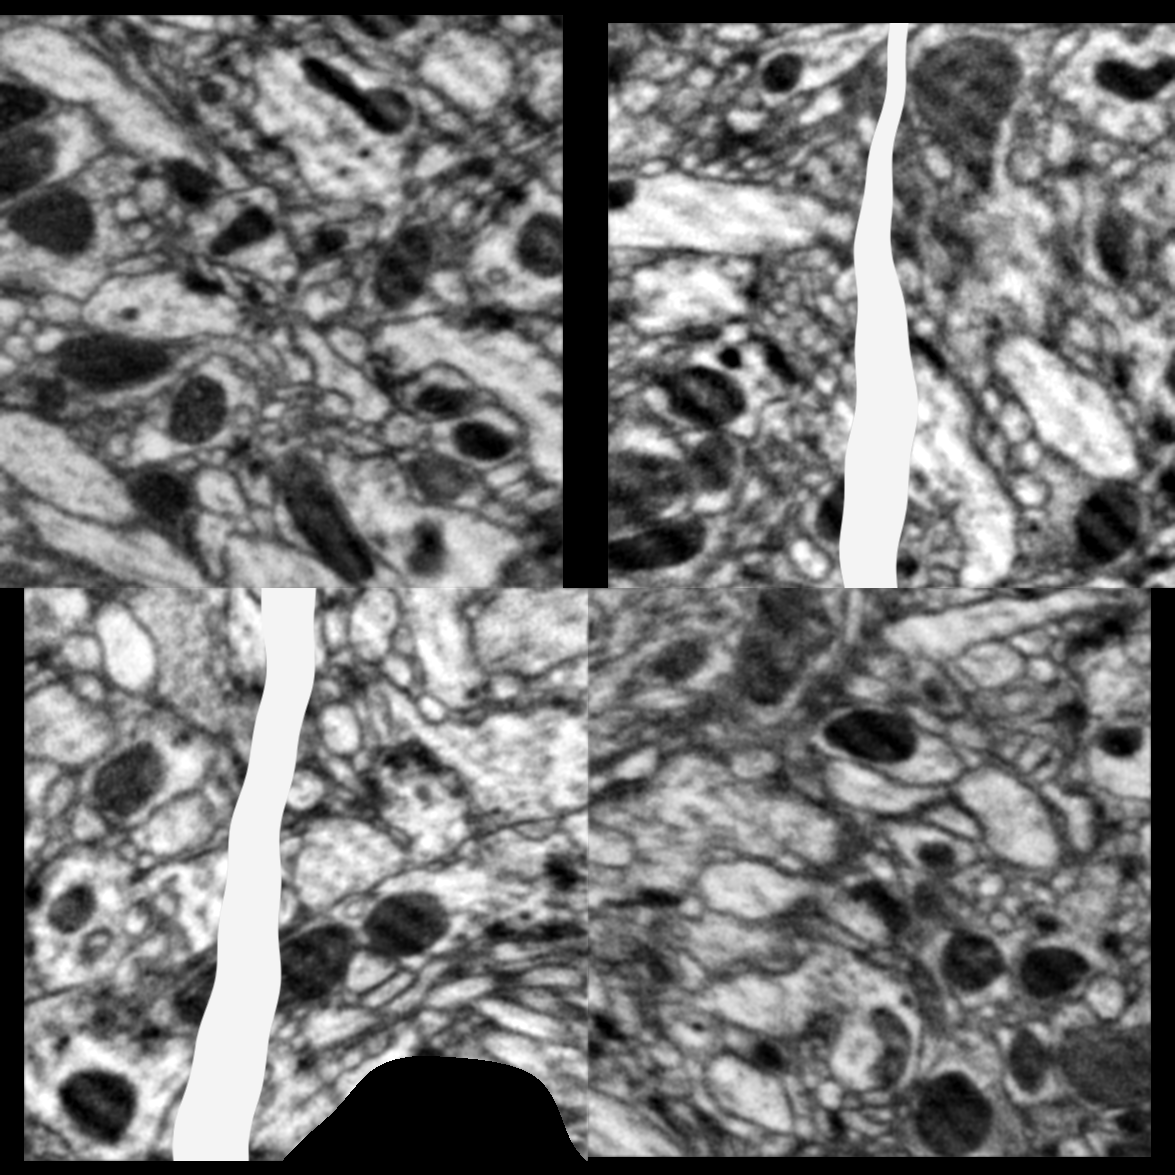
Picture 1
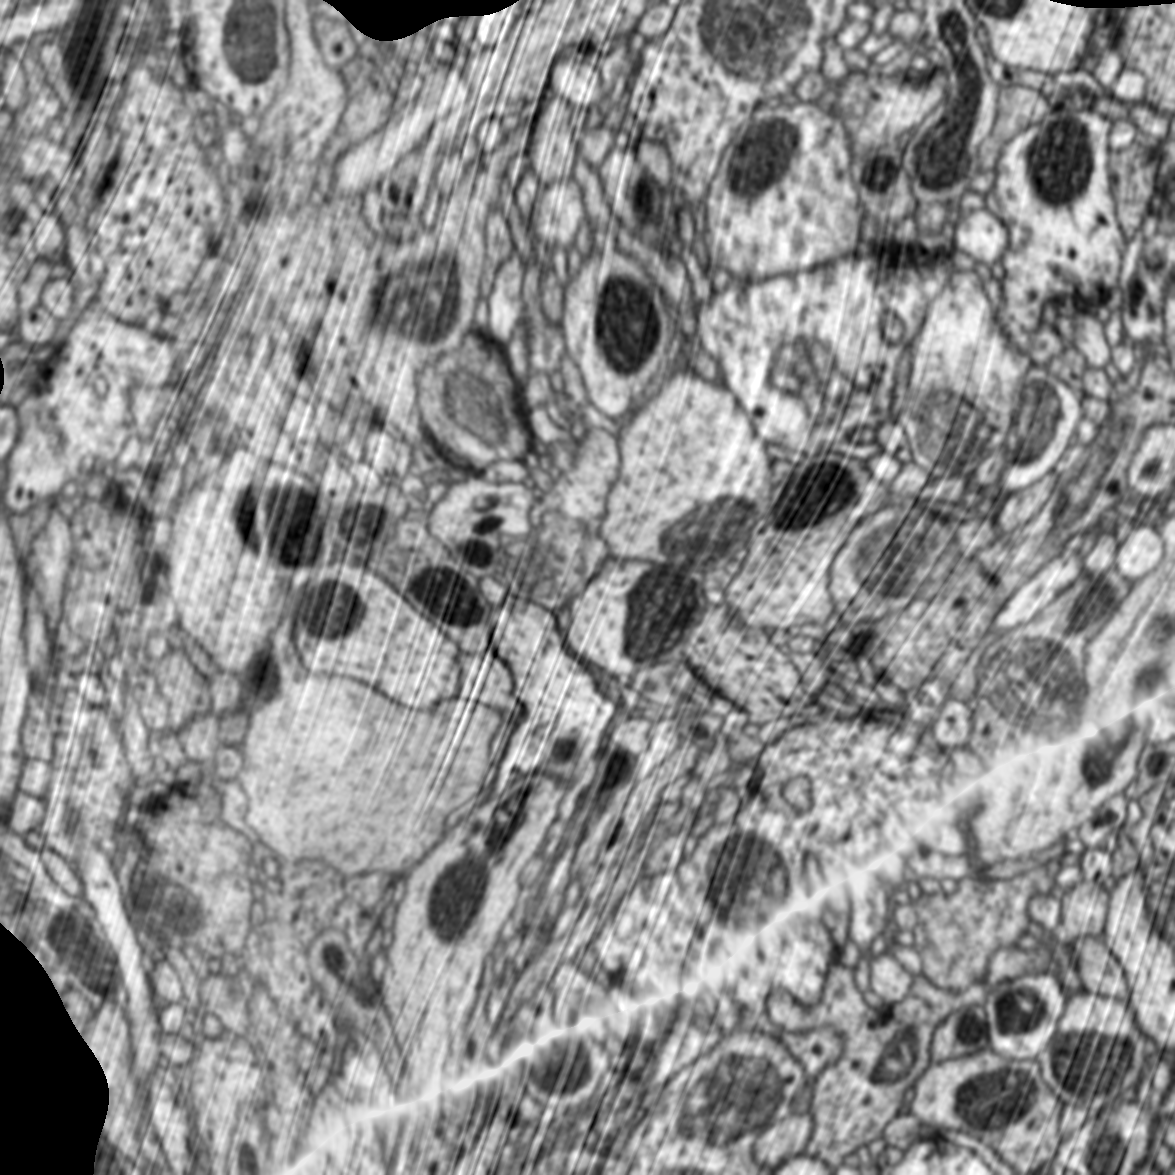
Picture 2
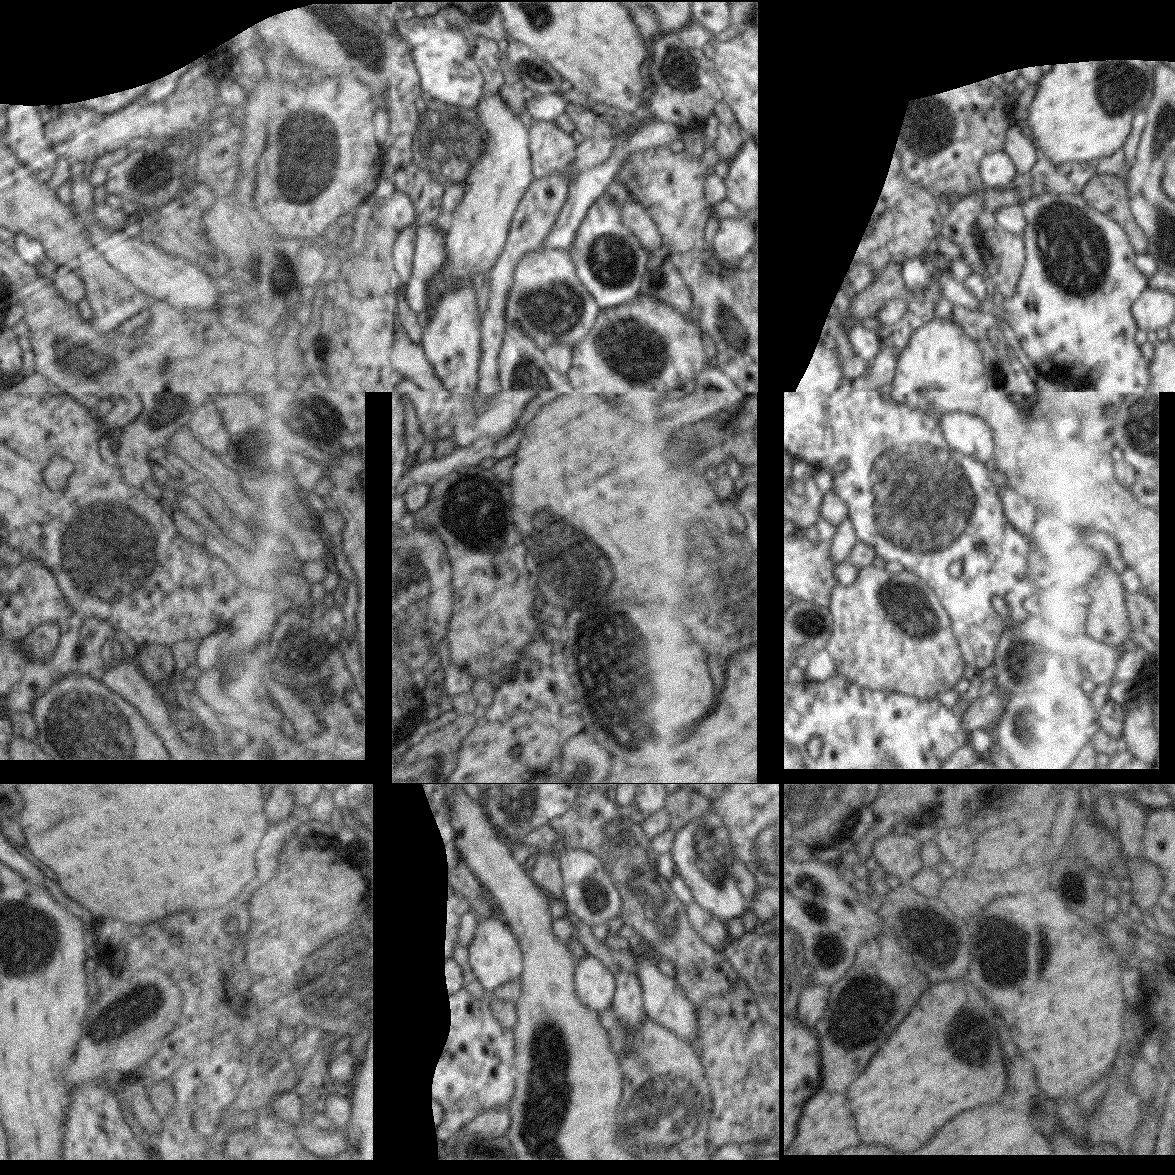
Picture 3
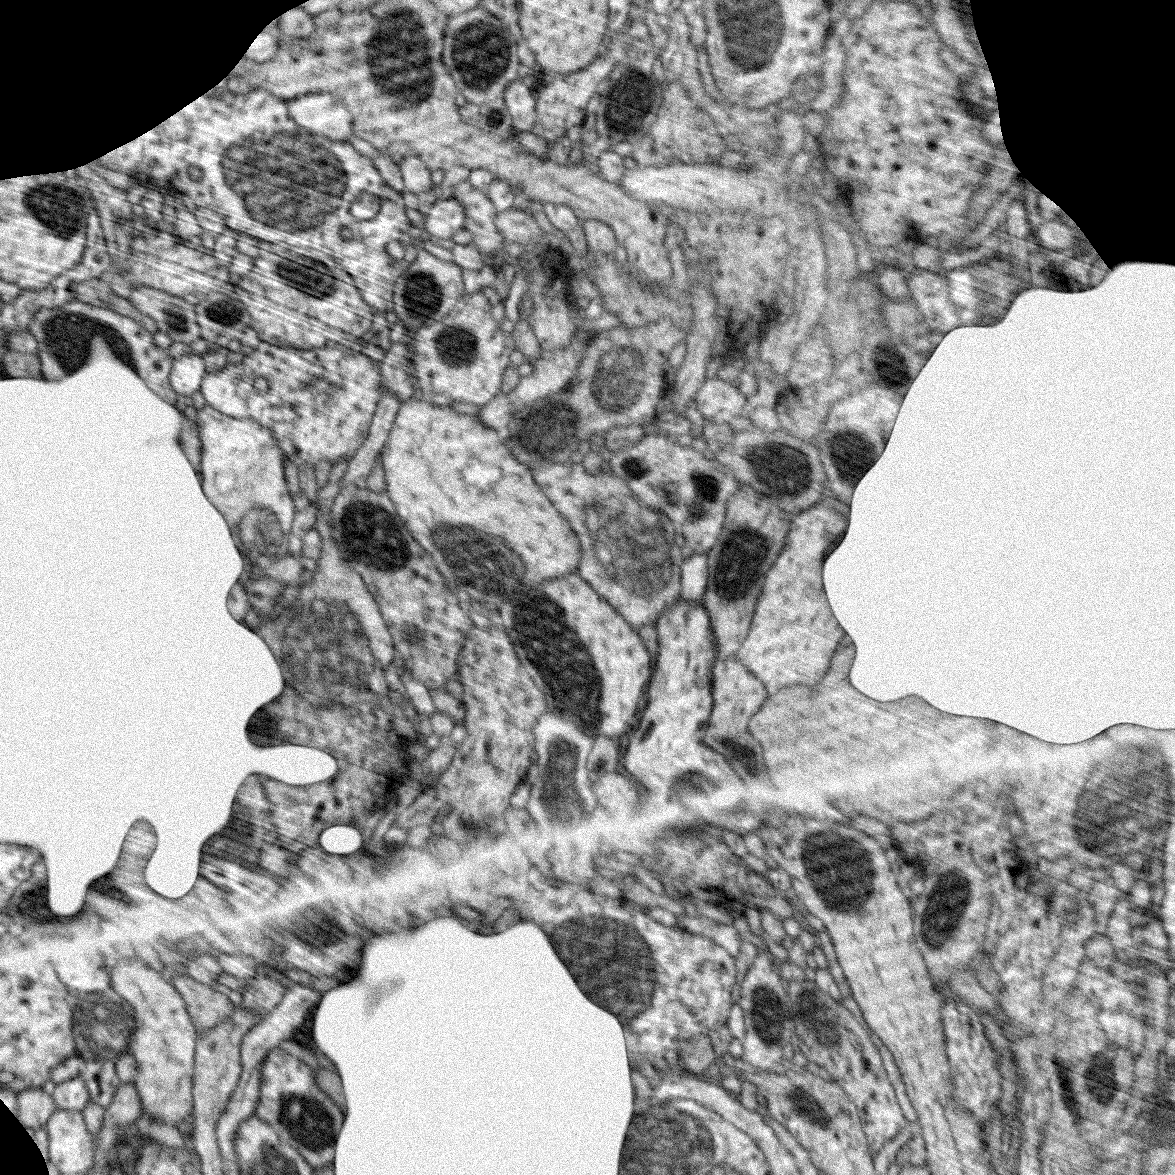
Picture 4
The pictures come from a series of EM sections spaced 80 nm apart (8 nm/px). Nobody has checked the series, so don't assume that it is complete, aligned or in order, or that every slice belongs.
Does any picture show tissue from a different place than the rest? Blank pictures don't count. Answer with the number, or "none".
1

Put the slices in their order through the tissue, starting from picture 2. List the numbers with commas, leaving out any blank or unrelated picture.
2, 3, 4

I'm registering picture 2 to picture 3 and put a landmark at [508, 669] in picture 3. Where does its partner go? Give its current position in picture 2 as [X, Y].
[760, 617]

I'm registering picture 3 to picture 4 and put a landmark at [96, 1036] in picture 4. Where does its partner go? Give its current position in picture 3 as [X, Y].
[436, 155]

